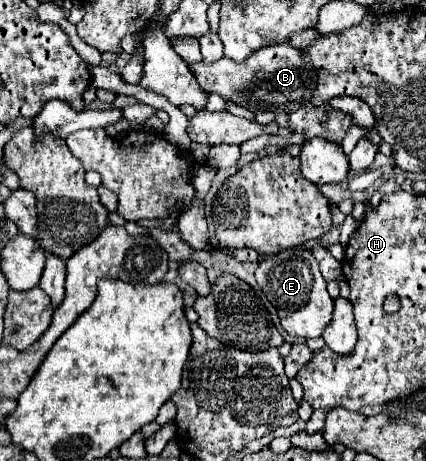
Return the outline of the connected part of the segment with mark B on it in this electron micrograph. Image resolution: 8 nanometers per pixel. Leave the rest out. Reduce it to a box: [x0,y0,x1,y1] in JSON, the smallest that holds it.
[191,45,315,115]

